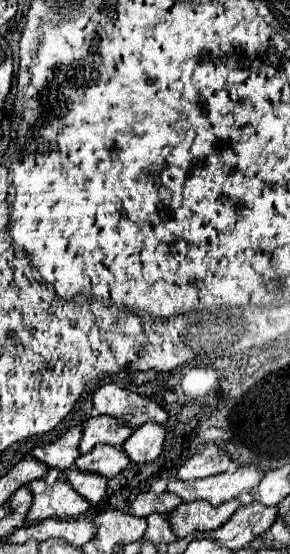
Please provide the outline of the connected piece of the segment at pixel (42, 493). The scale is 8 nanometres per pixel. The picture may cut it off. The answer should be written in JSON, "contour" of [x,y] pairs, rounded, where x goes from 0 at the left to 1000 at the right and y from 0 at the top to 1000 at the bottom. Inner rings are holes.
{"contour":[[[155,865],[107,868],[107,886],[121,890],[121,904],[100,919],[93,944],[114,948],[162,933],[272,933],[314,919],[314,908],[286,901],[231,868],[197,865],[190,872],[162,872]]]}

